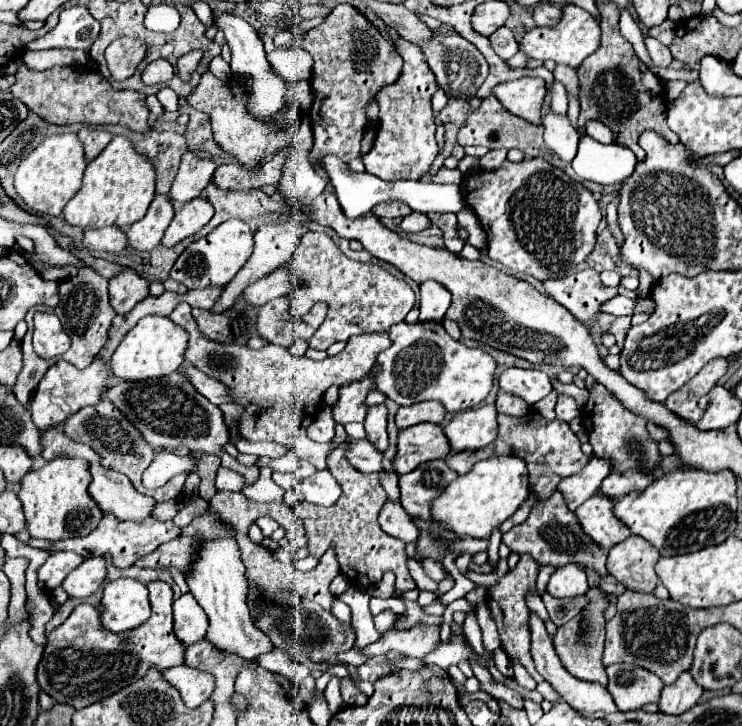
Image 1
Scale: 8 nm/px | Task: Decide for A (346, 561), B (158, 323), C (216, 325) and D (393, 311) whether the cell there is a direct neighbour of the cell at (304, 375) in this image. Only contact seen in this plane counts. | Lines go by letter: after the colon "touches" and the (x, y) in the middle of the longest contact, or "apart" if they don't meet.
A: touches (328, 456)
B: touches (186, 331)
C: touches (211, 339)
D: touches (367, 332)

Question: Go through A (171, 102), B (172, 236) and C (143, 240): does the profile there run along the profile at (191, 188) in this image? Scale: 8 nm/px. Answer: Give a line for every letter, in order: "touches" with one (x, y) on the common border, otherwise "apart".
A: apart
B: touches (188, 200)
C: touches (171, 199)

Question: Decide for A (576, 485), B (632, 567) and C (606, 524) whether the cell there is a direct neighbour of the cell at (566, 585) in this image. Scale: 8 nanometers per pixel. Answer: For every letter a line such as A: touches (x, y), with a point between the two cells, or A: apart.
A: apart
B: apart
C: apart

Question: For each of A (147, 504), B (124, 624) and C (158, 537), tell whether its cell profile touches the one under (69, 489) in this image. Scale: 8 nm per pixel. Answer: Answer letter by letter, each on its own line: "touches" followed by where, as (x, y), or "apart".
A: touches (89, 491)
B: apart
C: touches (82, 536)

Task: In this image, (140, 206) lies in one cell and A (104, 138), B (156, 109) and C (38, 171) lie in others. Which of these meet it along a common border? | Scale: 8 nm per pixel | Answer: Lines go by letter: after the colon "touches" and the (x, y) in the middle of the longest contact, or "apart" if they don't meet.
A: touches (101, 151)
B: apart
C: touches (77, 191)

